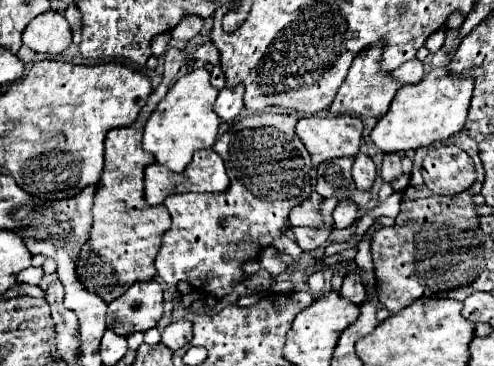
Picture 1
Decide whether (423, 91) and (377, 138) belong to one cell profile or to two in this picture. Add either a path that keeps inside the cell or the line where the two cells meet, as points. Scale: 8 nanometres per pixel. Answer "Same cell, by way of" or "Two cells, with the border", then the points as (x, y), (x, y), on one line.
Same cell, by way of (384, 141)

